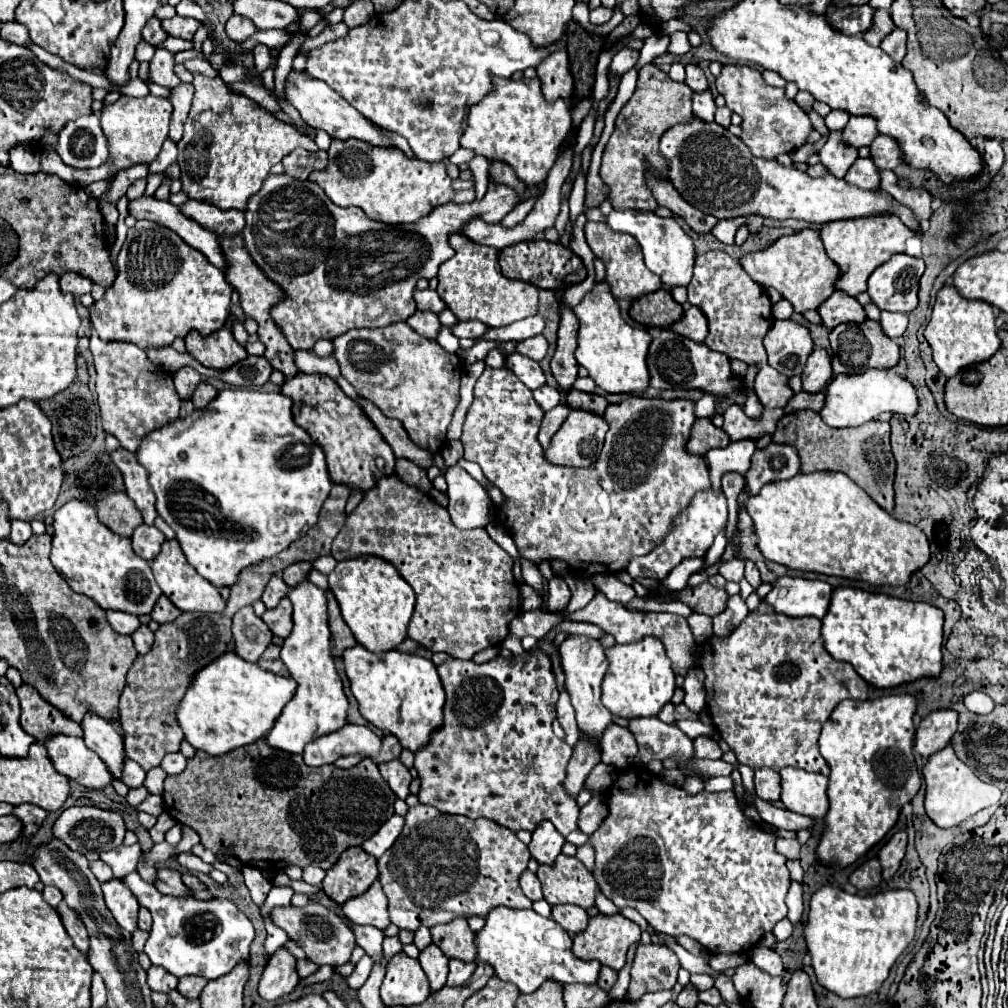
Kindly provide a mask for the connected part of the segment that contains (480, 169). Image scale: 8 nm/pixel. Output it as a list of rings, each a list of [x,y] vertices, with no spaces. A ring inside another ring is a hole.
[[[477,155],[468,165],[475,181],[476,199],[481,200],[488,189],[489,161],[485,157]]]

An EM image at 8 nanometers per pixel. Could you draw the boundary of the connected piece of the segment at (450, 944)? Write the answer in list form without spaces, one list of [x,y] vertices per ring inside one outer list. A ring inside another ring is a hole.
[[[456,919],[448,925],[436,925],[430,929],[430,933],[432,933],[432,943],[438,945],[448,959],[476,961],[474,933],[470,931],[464,919]]]

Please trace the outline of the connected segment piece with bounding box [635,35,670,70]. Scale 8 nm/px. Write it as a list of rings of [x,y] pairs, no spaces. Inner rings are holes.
[[[653,35],[644,40],[644,45],[640,49],[640,57],[635,68],[640,70],[644,65],[651,63],[654,58],[665,53],[668,49],[670,39],[666,35]]]

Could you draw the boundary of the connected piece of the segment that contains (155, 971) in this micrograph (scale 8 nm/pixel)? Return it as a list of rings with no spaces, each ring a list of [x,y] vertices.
[[[150,967],[148,971],[148,985],[152,991],[160,991],[160,993],[168,993],[172,989],[176,989],[178,985],[178,979],[172,977],[166,969],[160,969],[160,967]]]

